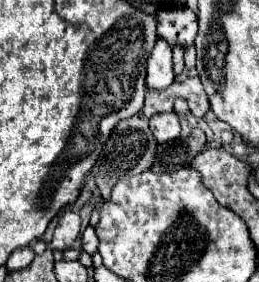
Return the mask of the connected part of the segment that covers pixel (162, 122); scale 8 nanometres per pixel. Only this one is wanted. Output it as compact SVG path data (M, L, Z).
M159 113L151 117L151 133L155 135L155 139L159 143L167 143L167 141L175 141L179 137L181 125L179 125L179 117L175 113Z

